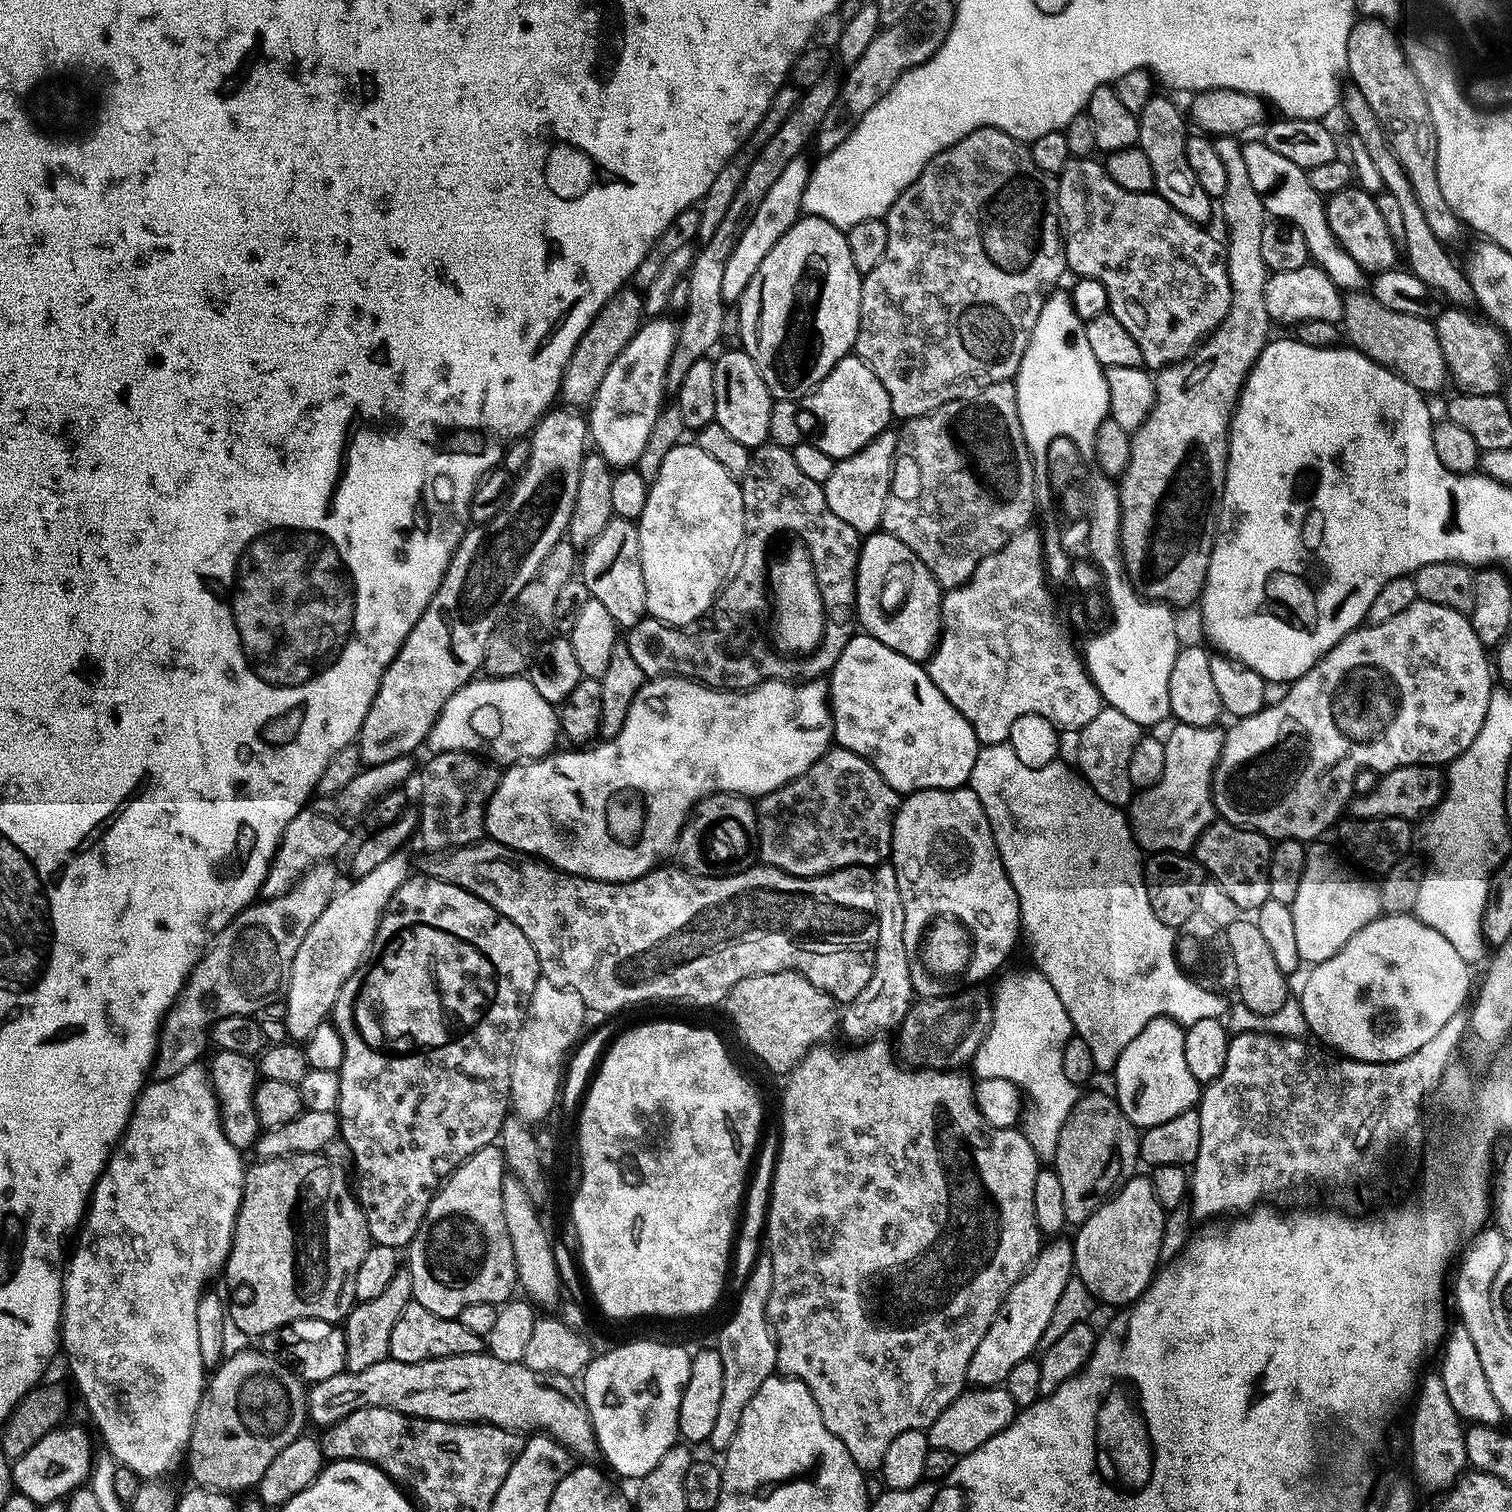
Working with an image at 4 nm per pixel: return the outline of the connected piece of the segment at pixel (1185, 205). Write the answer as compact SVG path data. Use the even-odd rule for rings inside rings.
M1160 94L1153 95L1151 100L1138 114L1139 141L1138 147L1144 151L1150 162L1152 171L1152 183L1155 195L1168 203L1177 212L1191 213L1192 200L1201 199L1200 183L1194 178L1194 170L1190 170L1184 142L1184 120L1180 112L1168 100L1163 100Z

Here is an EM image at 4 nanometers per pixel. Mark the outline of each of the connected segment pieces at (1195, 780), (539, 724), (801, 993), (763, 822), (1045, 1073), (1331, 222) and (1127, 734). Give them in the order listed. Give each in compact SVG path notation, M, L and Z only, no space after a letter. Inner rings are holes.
M1177 723L1175 727L1164 740L1166 766L1162 770L1162 779L1153 788L1143 789L1130 804L1132 835L1141 849L1149 848L1147 851L1152 854L1184 854L1195 849L1196 839L1214 820L1212 771L1216 768L1216 760L1222 750L1224 732L1216 726L1195 728Z
M511 676L501 680L495 678L480 679L473 678L470 683L462 685L446 702L442 714L434 722L426 741L427 747L432 747L431 751L433 753L473 751L472 732L488 747L489 753L487 752L487 755L500 766L540 760L557 747L556 736L558 738L561 735L557 709L550 702L546 702L546 698L542 698L542 694L538 694L538 690L534 690L534 686L527 678Z
M797 972L742 978L722 1002L740 1040L772 1072L787 1074L810 1048L823 1045L838 1026L838 1004Z
M839 746L829 747L824 756L818 758L814 762L814 766L810 766L810 770L806 770L806 774L794 778L789 784L783 784L778 790L768 792L765 796L759 797L758 803L755 805L758 856L760 852L759 863L769 868L782 870L791 876L803 876L805 878L810 876L825 876L826 873L833 872L839 868L859 868L861 866L883 864L892 855L892 827L896 821L896 811L900 809L901 803L901 793L895 792L882 778L882 774L878 774L878 770L874 770L874 766L870 762L866 762L858 754L854 754L845 748Z
M1035 970L1012 972L996 988L992 1024L990 1020L970 1061L980 1080L1006 1078L1014 1082L1027 1099L1028 1096L1032 1099L1036 1117L1026 1127L1026 1135L1040 1158L1055 1157L1058 1134L1082 1095L1081 1089L1062 1074L1062 1050L1073 1034L1066 1006L1062 1006L1062 998L1054 994L1054 986L1046 982L1043 974Z
M1340 190L1327 201L1324 214L1328 219L1328 226L1332 231L1337 244L1344 252L1354 258L1354 262L1365 273L1379 274L1389 271L1392 264L1398 260L1398 244L1388 233L1386 222L1382 222L1382 214L1378 214L1378 206L1375 199L1369 193L1363 190L1348 192L1349 190Z
M1101 707L1100 713L1086 726L1078 729L1076 740L1076 764L1084 781L1100 795L1107 804L1124 806L1133 799L1134 789L1128 777L1128 763L1134 746L1142 735L1140 725L1136 724L1122 710Z

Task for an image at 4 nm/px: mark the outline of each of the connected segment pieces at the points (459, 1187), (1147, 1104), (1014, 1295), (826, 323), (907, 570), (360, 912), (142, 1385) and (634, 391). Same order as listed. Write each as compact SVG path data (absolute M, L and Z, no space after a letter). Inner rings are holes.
M495 1143L487 1144L482 1150L466 1158L466 1162L459 1164L432 1195L432 1201L418 1226L416 1237L406 1248L406 1270L412 1279L413 1301L426 1306L430 1314L442 1318L456 1318L462 1310L466 1310L466 1306L474 1306L474 1302L499 1306L513 1295L517 1287L516 1267L510 1236L506 1234L506 1218L502 1206L502 1182L505 1175L503 1147Z
M1159 1016L1150 1022L1122 1050L1114 1069L1116 1089L1114 1095L1122 1114L1137 1129L1153 1128L1178 1114L1195 1109L1202 1095L1202 1085L1186 1067L1184 1028L1169 1016Z
M1060 1238L1049 1239L1052 1241L1049 1244L1047 1241L1041 1247L1039 1254L1033 1258L1032 1265L1025 1270L1020 1281L1006 1294L994 1322L990 1322L990 1330L986 1330L986 1338L978 1342L978 1350L974 1350L974 1358L970 1358L967 1379L969 1385L981 1387L1003 1385L1007 1381L1010 1370L1014 1370L1018 1362L1029 1359L1037 1351L1038 1338L1042 1338L1042 1330L1046 1330L1046 1325L1050 1323L1050 1314L1054 1314L1054 1306L1058 1306L1058 1298L1062 1298L1062 1290L1066 1290L1066 1282L1074 1276L1076 1259L1072 1253L1073 1241L1056 1239Z
M805 215L797 220L782 238L762 258L762 266L750 278L750 286L738 301L740 308L740 340L742 351L752 359L752 365L762 378L773 401L800 402L817 388L830 370L855 349L860 325L861 273L850 258L847 235L817 216Z
M877 530L863 537L856 561L855 619L867 635L882 642L882 646L890 646L890 650L906 658L917 662L927 661L935 652L940 639L941 599L942 589L932 577L928 567L915 559L901 540L883 530Z
M397 851L386 862L382 862L370 874L359 877L349 888L341 887L333 895L332 901L322 910L318 922L306 930L298 954L294 954L294 966L290 970L288 991L282 997L282 1019L287 1039L292 1042L304 1042L315 1027L329 1019L338 990L358 970L358 966L368 955L374 934L380 925L382 914L394 898L398 886L409 879L408 860L403 851Z
M194 1063L186 1070L182 1070L178 1074L174 1074L165 1080L156 1080L149 1083L144 1091L140 1093L140 1098L136 1102L135 1108L132 1110L132 1119L128 1122L128 1129L120 1138L120 1143L116 1145L111 1156L108 1157L108 1165L104 1168L99 1180L96 1181L96 1188L92 1192L92 1199L88 1205L88 1211L82 1221L82 1227L79 1229L80 1245L76 1248L76 1253L72 1256L72 1261L67 1261L66 1267L63 1269L64 1278L64 1305L62 1306L62 1314L60 1315L60 1339L62 1341L62 1352L68 1355L68 1368L72 1371L72 1376L76 1379L76 1388L80 1391L80 1396L84 1399L84 1404L88 1407L88 1412L92 1415L92 1420L96 1423L96 1428L100 1431L100 1436L104 1439L107 1455L116 1461L117 1465L126 1470L130 1470L133 1474L140 1477L141 1481L155 1480L163 1477L164 1472L168 1472L176 1464L176 1459L181 1459L182 1453L188 1447L188 1439L191 1438L191 1426L194 1422L195 1411L198 1410L199 1400L202 1398L204 1386L206 1383L206 1369L202 1362L202 1349L198 1346L198 1302L200 1301L202 1291L205 1289L204 1280L208 1280L212 1275L219 1273L223 1269L227 1258L228 1251L232 1248L232 1235L236 1229L236 1215L240 1209L240 1203L244 1197L244 1174L246 1171L246 1163L242 1157L241 1149L236 1148L230 1142L230 1138L226 1138L224 1127L220 1125L220 1106L216 1102L216 1094L212 1091L212 1082L207 1071L200 1069L199 1063Z
M666 316L653 317L641 325L641 328L636 332L634 338L632 338L630 343L623 348L622 354L611 363L610 369L607 370L605 377L602 378L602 383L598 388L598 392L595 394L595 398L592 399L592 403L589 405L586 423L588 425L591 443L594 442L593 447L597 450L605 463L613 469L626 470L636 464L638 458L642 456L643 447L646 446L646 441L650 436L650 430L653 428L654 422L662 410L662 403L660 404L662 392L666 390L668 364L670 358L673 356L674 346L676 345L676 334L678 331L677 325L674 322L672 324L668 319L669 317Z

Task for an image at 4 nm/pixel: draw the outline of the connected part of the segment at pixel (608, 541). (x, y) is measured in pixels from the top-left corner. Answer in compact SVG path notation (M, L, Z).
M613 518L606 530L602 530L598 538L594 538L591 546L583 549L582 559L578 564L578 576L589 597L606 606L606 611L610 618L614 618L617 629L633 628L637 622L645 619L648 607L642 578L638 528L635 523Z

